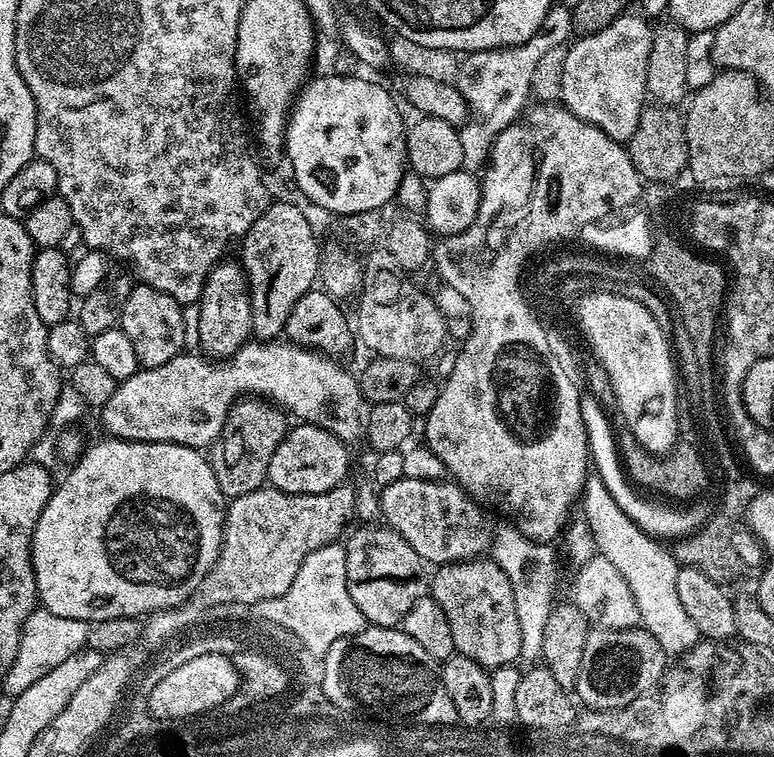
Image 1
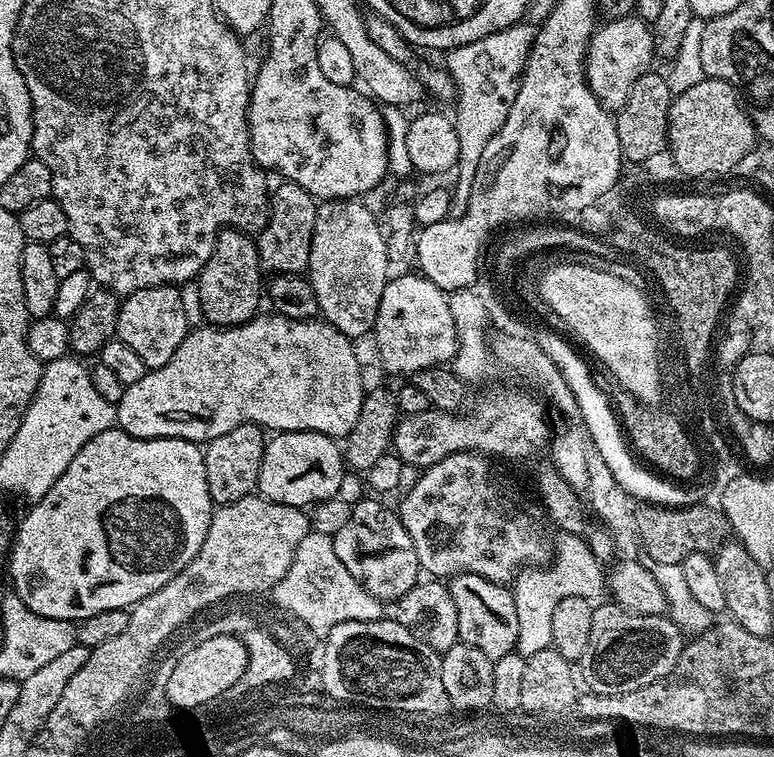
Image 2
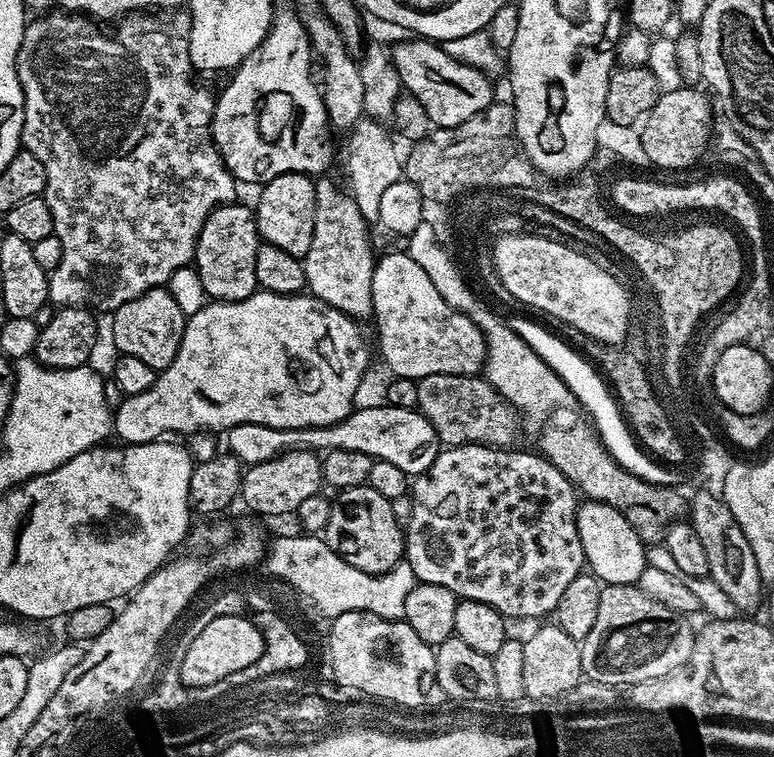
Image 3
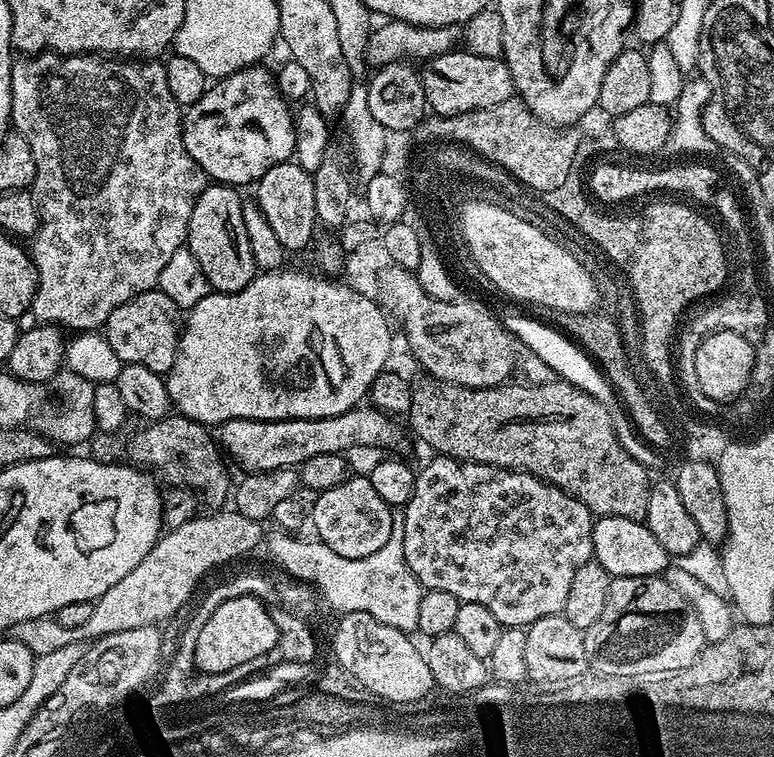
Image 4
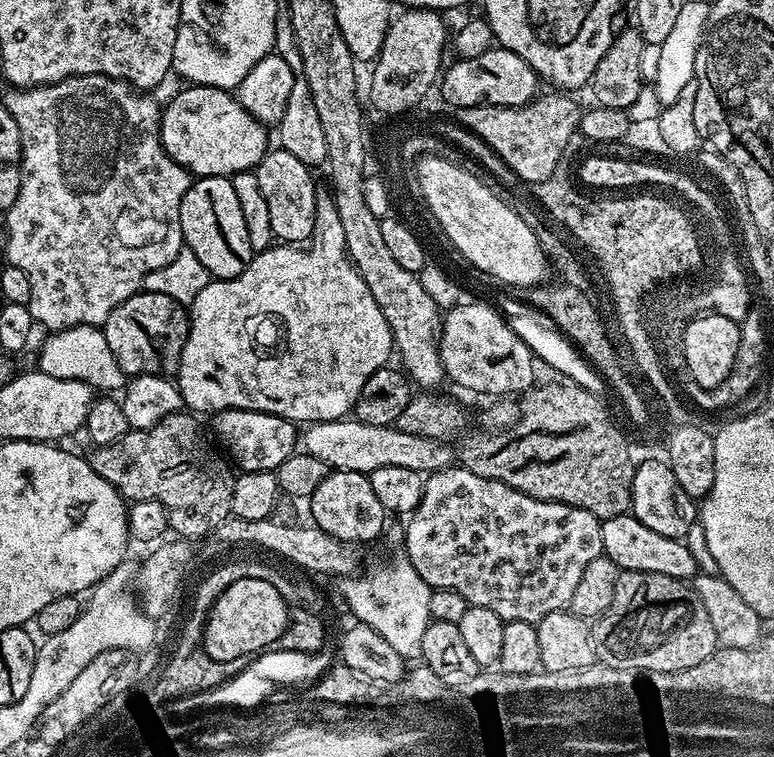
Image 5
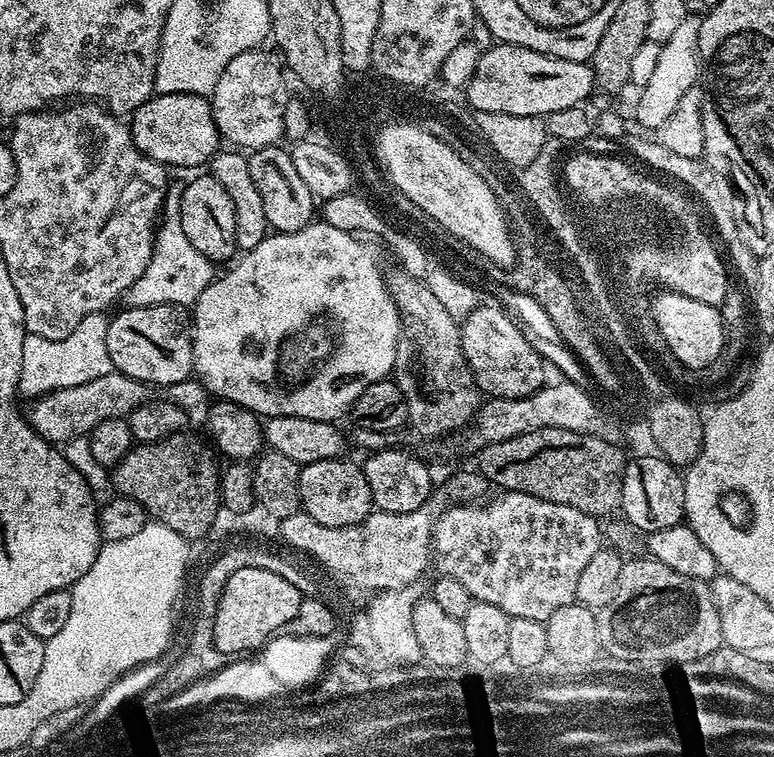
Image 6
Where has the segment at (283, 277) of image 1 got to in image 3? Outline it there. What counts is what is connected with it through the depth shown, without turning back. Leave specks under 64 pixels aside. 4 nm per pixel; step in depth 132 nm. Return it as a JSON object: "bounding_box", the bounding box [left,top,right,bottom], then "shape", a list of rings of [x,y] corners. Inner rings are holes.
{"bounding_box":[254,172,315,258],"shape":[[[291,172],[268,181],[259,189],[260,201],[254,204],[254,211],[256,229],[263,243],[278,246],[278,250],[286,250],[291,256],[303,258],[307,254],[314,239],[315,184],[313,177]]]}

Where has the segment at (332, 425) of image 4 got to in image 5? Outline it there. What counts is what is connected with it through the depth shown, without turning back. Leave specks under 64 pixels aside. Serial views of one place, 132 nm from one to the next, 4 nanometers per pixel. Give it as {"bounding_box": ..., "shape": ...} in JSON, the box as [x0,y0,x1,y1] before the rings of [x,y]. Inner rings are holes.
{"bounding_box":[211,408,297,472],"shape":[[[228,408],[224,412],[215,413],[211,420],[212,428],[216,431],[215,439],[240,472],[275,472],[282,462],[286,462],[286,458],[297,451],[297,425],[281,416],[252,412],[248,408]]]}

